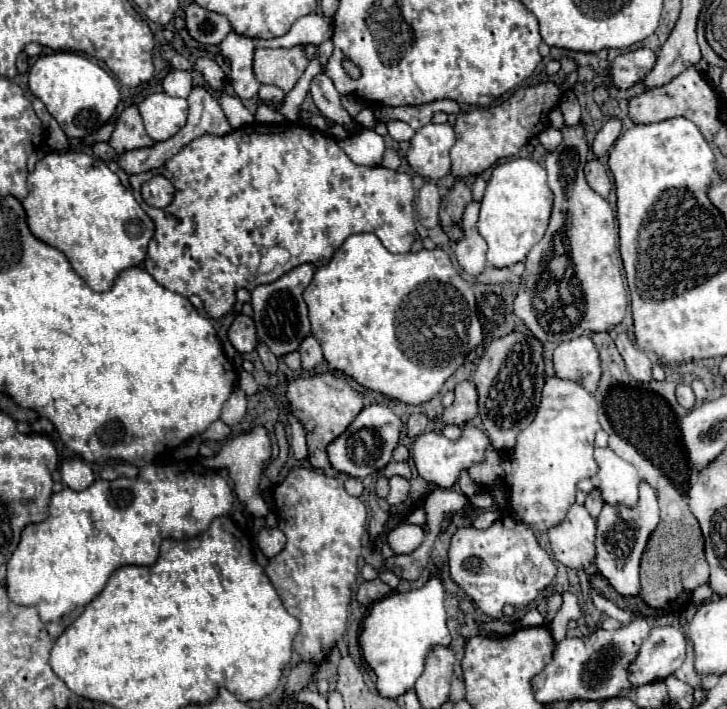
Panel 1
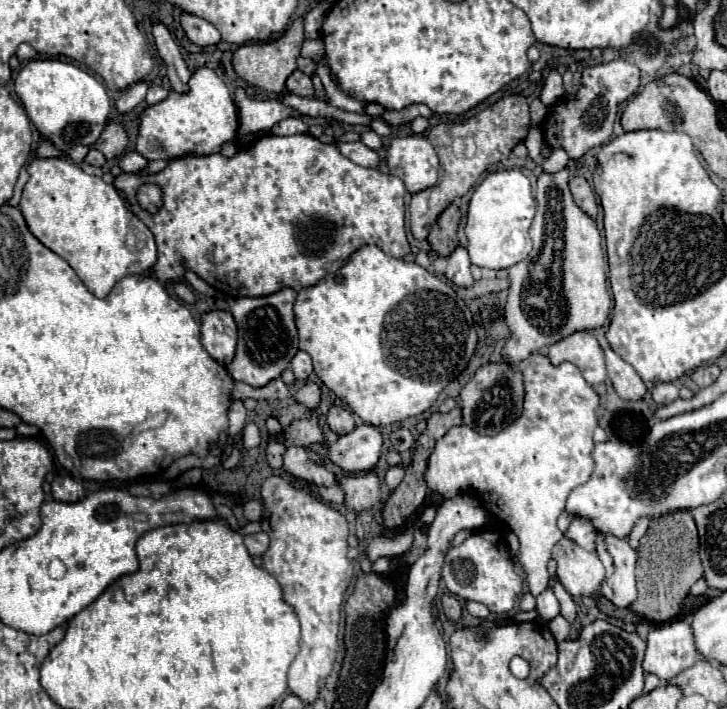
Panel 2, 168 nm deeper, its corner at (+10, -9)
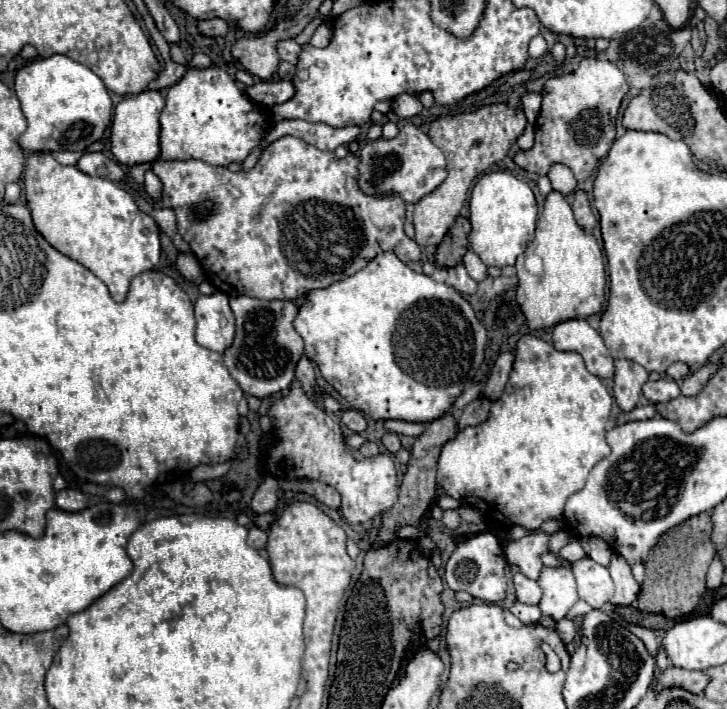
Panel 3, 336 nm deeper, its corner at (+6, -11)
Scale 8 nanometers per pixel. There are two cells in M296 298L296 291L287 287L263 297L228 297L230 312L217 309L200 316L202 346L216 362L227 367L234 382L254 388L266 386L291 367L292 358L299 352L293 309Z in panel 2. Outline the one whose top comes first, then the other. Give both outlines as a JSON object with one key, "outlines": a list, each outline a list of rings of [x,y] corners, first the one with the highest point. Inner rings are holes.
{"outlines":[[[[287,287],[263,297],[227,298],[229,311],[237,325],[236,353],[227,367],[234,382],[261,388],[291,367],[292,358],[299,352],[299,334],[293,309],[296,298],[296,291]]],[[[217,309],[202,314],[199,319],[202,346],[216,362],[228,367],[237,346],[237,325],[232,313]]]]}

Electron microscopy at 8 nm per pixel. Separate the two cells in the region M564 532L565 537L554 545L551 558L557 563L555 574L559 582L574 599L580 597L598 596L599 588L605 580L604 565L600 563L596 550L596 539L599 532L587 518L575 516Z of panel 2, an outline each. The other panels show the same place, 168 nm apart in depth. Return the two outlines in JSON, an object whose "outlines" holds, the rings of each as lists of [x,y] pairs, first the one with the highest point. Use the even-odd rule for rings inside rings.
{"outlines":[[[[575,516],[567,529],[564,532],[565,538],[576,542],[578,546],[588,550],[588,552],[596,550],[596,539],[599,532],[587,518]]],[[[563,537],[554,545],[551,558],[555,558],[555,574],[570,596],[574,599],[598,596],[605,580],[605,569],[597,552],[588,552]]]]}

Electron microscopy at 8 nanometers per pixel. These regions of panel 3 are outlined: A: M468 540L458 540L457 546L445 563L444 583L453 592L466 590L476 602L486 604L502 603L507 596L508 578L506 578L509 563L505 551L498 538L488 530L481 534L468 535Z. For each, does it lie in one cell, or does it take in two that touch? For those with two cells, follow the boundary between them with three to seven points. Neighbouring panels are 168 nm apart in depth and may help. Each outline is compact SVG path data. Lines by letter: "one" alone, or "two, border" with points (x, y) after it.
A: one

